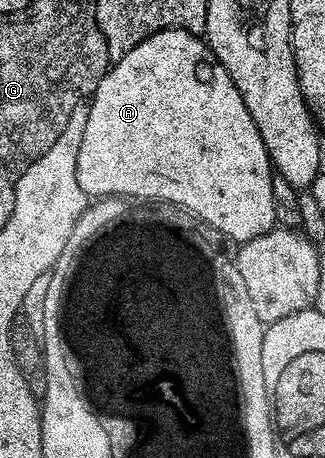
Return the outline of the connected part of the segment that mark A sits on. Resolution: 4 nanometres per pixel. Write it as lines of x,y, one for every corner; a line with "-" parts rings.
168,28
147,37
135,50
118,59
105,77
99,82
91,99
88,101
87,130
83,130
83,142
79,142
77,155
77,177
79,186
83,186
86,197
104,198
106,196
128,196
141,202
158,202
166,200
169,204
178,204
189,212
194,212
202,221
202,225
211,227
231,240
244,242
267,234
277,224
275,218
275,202
273,201
273,178
275,169
269,163
269,155
263,146
263,138
247,110
243,106
243,98
239,90
235,90
235,82
231,82
231,74
223,70
219,58
209,48
208,43
198,33

